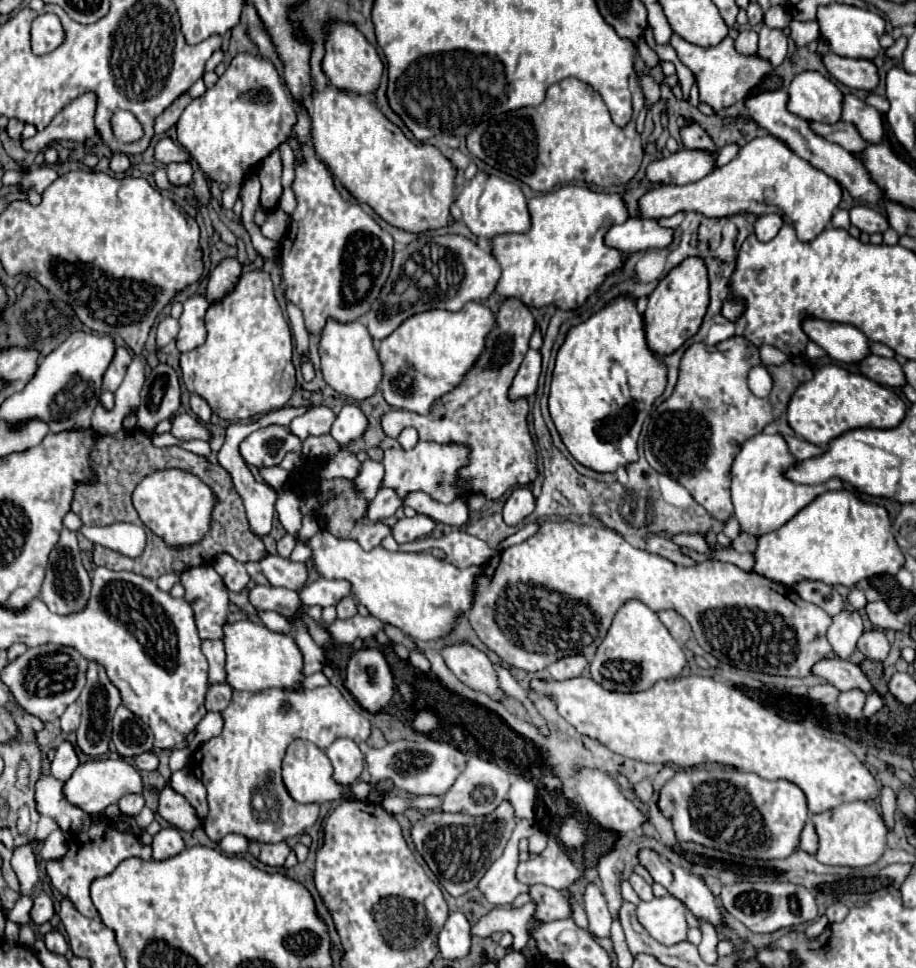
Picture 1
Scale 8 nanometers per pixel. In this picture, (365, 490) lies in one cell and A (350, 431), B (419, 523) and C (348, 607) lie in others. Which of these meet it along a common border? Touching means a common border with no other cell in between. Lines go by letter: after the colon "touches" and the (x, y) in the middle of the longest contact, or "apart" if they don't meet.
A: apart
B: apart
C: apart

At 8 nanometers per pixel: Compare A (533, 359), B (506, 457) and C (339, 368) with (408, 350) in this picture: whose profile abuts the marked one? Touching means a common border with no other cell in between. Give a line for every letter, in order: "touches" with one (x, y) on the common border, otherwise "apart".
A: apart
B: touches (460, 383)
C: touches (380, 365)

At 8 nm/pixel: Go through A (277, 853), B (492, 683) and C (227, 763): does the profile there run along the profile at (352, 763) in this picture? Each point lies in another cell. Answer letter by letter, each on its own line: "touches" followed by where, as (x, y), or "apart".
A: apart
B: apart
C: touches (339, 738)

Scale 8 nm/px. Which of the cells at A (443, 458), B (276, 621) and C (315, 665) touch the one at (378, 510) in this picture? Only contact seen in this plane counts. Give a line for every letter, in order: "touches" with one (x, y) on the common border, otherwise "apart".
A: touches (394, 490)
B: apart
C: apart

